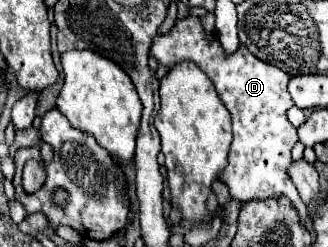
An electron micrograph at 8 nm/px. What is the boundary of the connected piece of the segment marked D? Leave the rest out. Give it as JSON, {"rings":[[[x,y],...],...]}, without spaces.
{"rings":[[[180,18],[168,34],[158,34],[154,38],[150,54],[168,68],[180,60],[192,60],[214,82],[220,100],[232,116],[234,140],[230,146],[230,158],[218,178],[228,186],[230,196],[240,202],[286,196],[296,206],[302,222],[306,224],[308,206],[304,206],[304,202],[298,196],[298,190],[292,186],[292,180],[286,174],[286,168],[292,164],[290,150],[298,142],[296,128],[286,118],[288,108],[294,106],[292,96],[288,94],[290,76],[284,70],[252,56],[252,52],[248,52],[244,44],[240,44],[236,54],[226,56],[220,42],[216,38],[208,40],[202,32],[204,30],[200,18]]]}

